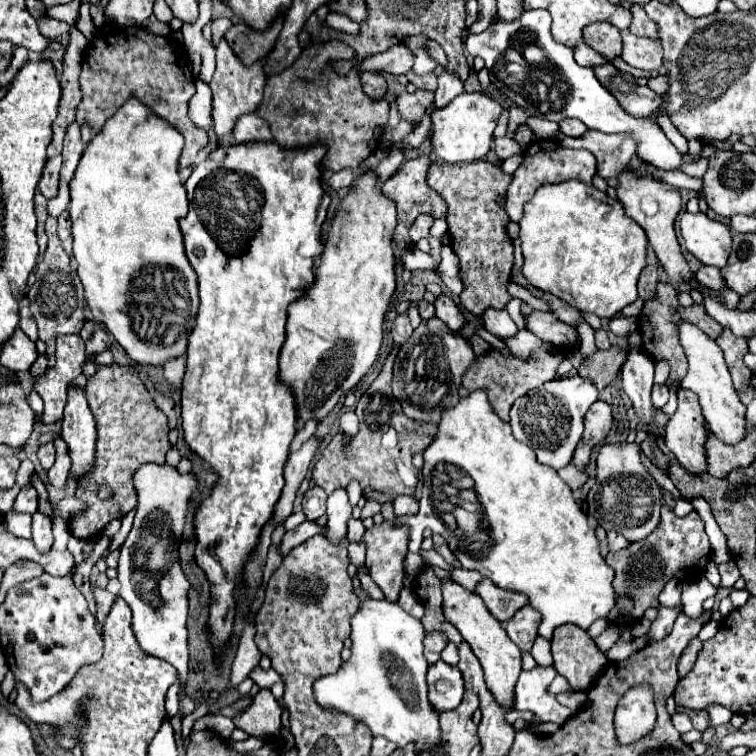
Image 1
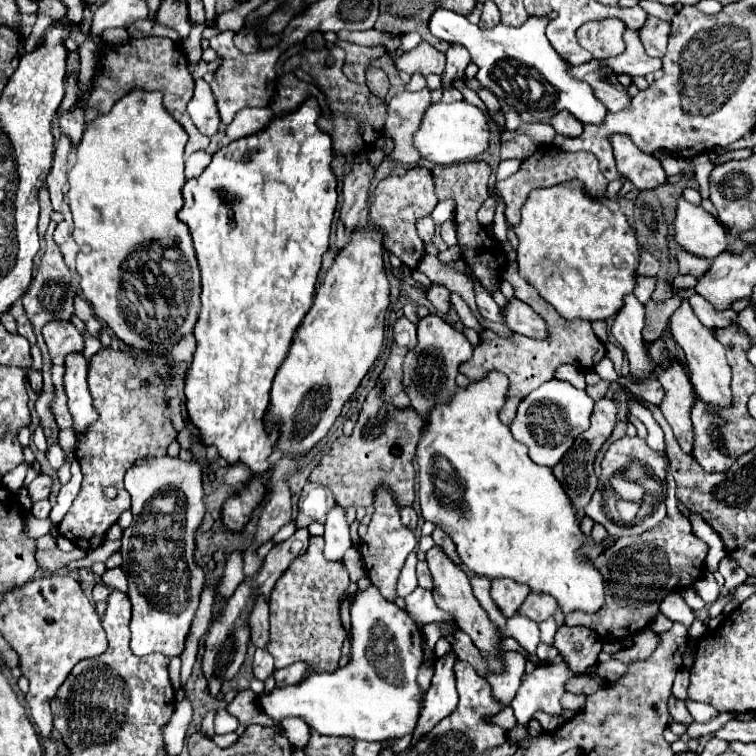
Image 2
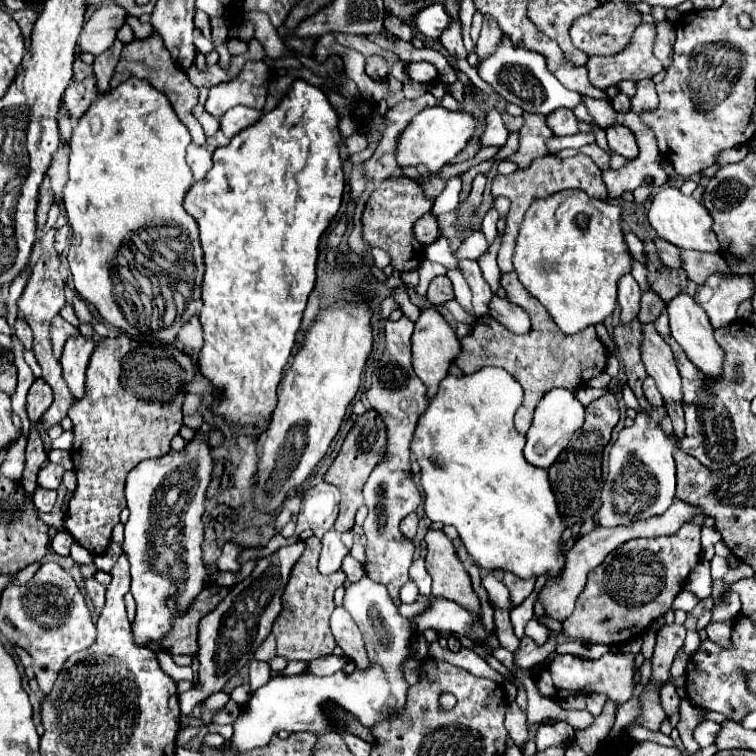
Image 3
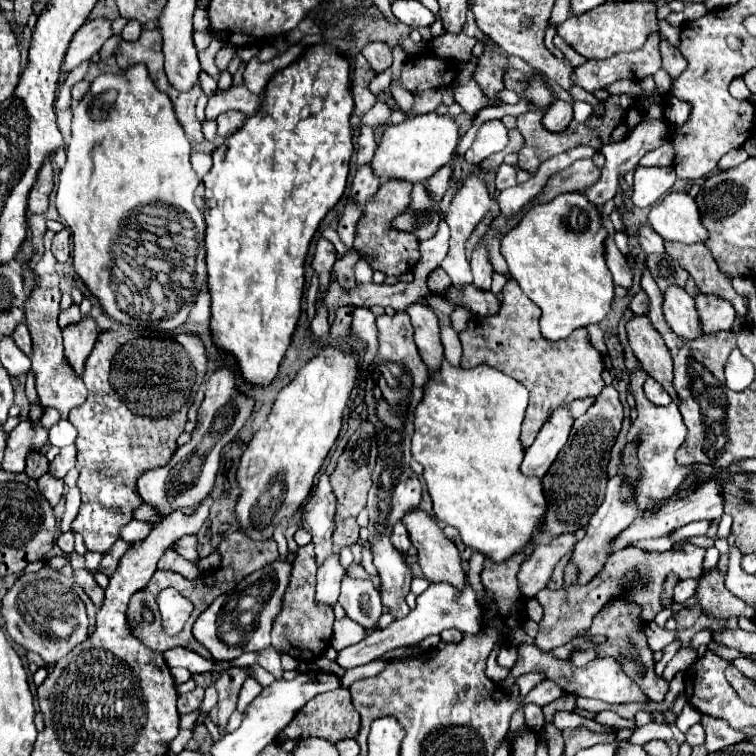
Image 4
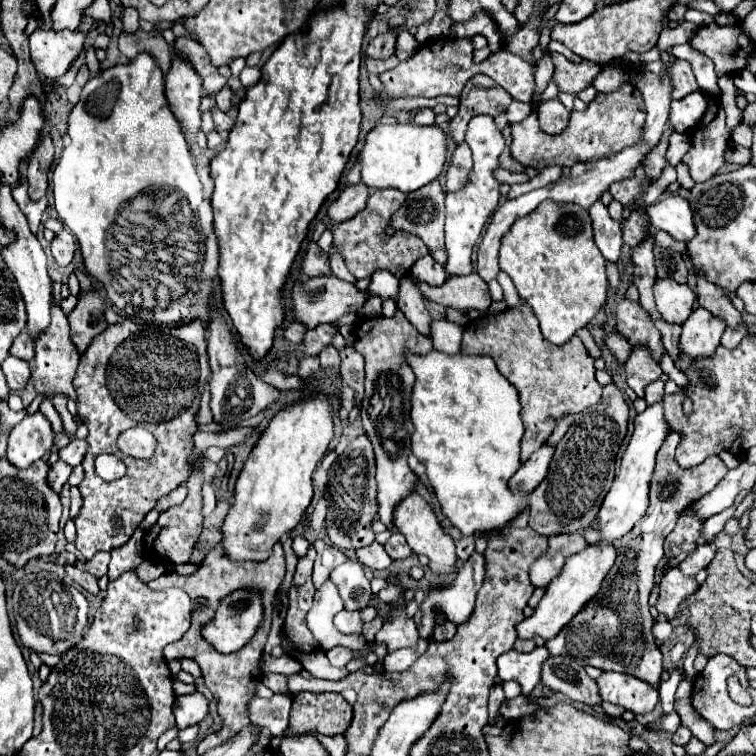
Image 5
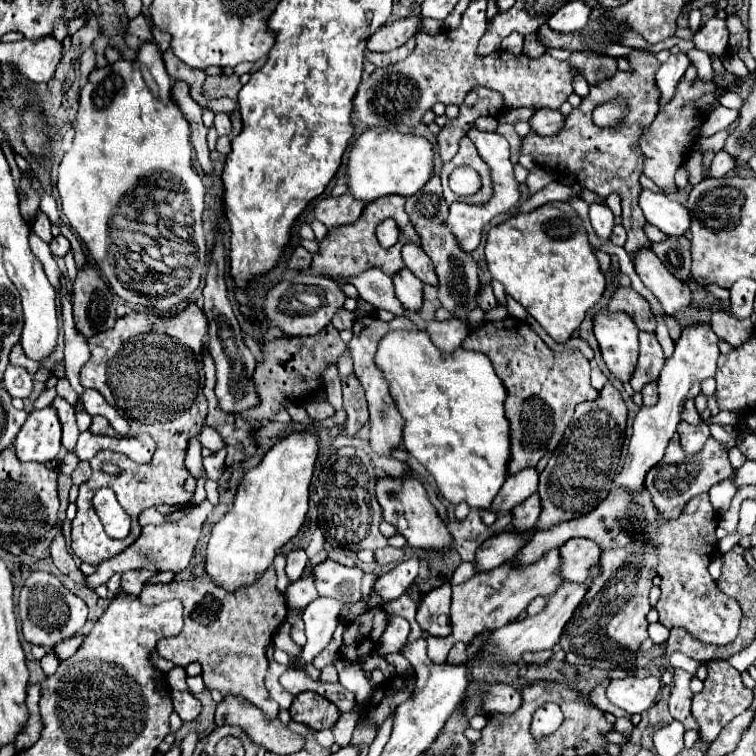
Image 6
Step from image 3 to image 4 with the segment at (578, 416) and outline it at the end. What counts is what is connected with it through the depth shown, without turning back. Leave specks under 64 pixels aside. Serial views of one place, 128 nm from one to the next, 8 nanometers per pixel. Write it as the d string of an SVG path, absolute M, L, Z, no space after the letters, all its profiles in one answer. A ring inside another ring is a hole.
M560 406L558 410L552 412L548 422L542 426L534 444L526 450L524 462L520 466L522 474L544 478L544 472L548 472L548 468L556 460L558 452L566 444L570 428L572 428L572 418L570 418L566 406Z

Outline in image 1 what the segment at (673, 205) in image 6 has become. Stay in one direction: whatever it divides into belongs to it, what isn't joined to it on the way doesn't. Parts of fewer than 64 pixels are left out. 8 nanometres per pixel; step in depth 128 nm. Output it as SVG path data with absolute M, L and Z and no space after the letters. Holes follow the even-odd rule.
M684 210L680 230L686 250L702 264L712 264L718 268L726 266L732 248L732 234L722 222L710 220L704 212L692 214Z

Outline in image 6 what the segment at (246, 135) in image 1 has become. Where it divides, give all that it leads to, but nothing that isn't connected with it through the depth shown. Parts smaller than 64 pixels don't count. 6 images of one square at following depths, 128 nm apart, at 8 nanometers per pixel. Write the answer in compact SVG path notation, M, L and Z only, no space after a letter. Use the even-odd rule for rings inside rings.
M218 112L214 118L214 128L218 130L218 134L230 134L232 132L232 124L230 124L230 116Z

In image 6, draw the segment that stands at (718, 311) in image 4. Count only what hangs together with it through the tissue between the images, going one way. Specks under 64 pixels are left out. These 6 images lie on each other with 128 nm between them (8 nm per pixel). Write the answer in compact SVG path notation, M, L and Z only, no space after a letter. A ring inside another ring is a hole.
M698 324L698 326L690 326L690 328L682 330L682 336L676 342L674 354L666 360L666 364L660 372L658 402L654 406L642 406L640 412L636 414L626 464L624 464L624 470L616 478L618 486L622 486L626 490L642 488L646 472L662 460L670 438L676 434L676 428L682 422L682 410L684 410L686 400L696 398L700 394L700 384L706 378L712 378L716 374L718 356L720 356L718 336L712 332L712 328L708 324Z

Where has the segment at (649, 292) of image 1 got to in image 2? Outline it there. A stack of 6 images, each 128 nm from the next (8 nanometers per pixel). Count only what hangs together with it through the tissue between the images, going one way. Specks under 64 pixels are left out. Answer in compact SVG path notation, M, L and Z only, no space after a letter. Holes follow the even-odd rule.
M640 248L640 266L638 266L638 274L642 274L642 276L656 276L658 268L660 268L660 262L658 262L652 254L648 254L644 248Z

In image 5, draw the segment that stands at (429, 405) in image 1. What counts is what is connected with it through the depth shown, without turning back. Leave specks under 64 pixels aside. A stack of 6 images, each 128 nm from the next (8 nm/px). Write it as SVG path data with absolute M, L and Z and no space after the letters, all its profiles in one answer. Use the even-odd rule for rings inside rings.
M424 256L424 258L416 260L416 264L412 264L410 272L418 282L426 282L430 286L440 286L446 282L444 266L438 264L432 256ZM408 274L400 278L400 292L396 298L398 310L404 312L404 316L422 332L428 336L430 330L430 314L424 306L424 296L420 296L420 288L416 288L416 280L412 280Z

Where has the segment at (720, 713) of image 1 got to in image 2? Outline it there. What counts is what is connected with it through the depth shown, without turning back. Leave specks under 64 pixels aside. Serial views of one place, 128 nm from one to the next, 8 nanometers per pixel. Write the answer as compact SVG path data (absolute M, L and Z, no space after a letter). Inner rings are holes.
M684 700L688 706L688 712L692 714L692 718L696 722L708 722L710 718L718 716L718 710L712 708L710 704L702 704L702 702L694 702L694 700Z

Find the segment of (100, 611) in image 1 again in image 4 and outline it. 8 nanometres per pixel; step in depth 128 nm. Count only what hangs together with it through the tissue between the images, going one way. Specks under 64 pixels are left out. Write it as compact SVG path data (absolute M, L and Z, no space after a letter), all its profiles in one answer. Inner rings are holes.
M78 568L74 570L74 580L84 588L84 592L92 598L92 602L96 606L102 606L102 598L104 598L104 590L96 584L94 576L86 570L86 568Z

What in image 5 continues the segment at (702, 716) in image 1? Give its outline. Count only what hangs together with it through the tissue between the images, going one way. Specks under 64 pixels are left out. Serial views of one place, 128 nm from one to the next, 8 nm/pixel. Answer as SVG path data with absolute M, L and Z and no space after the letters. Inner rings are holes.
M670 434L666 438L666 442L662 444L660 452L658 452L658 464L654 470L654 476L650 480L650 506L644 514L644 518L638 520L638 524L622 538L622 548L618 550L616 556L616 564L610 568L608 576L604 578L604 584L600 586L600 592L584 604L584 608L560 630L558 636L554 636L552 640L546 642L546 648L552 656L568 656L572 660L576 660L580 666L596 666L600 670L612 670L612 672L624 672L624 674L632 674L636 678L642 678L646 682L650 682L654 688L660 686L660 672L662 672L662 654L656 646L656 640L652 636L652 616L648 610L648 598L650 592L654 588L654 574L656 574L656 566L664 556L664 540L666 536L672 532L672 528L676 526L678 514L692 504L694 500L700 500L700 496L708 494L712 488L716 488L716 482L720 482L726 474L728 468L726 464L720 460L720 456L708 456L708 460L704 460L702 464L698 464L696 468L680 468L680 464L676 464L674 460L674 450L678 446L678 436Z

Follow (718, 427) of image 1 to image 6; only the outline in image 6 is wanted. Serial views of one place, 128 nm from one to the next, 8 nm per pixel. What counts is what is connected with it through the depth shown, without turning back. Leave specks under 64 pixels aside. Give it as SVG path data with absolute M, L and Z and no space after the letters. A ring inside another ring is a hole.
M640 248L632 262L636 274L640 276L644 286L654 292L668 316L674 316L680 308L690 304L692 294L686 282L676 280L650 248Z

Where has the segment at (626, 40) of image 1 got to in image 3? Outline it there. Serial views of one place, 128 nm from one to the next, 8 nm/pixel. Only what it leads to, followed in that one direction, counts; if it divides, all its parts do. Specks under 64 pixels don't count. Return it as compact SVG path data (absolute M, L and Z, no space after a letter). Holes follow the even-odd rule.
M642 24L640 28L636 28L634 36L632 36L632 42L618 54L614 56L590 56L586 68L588 68L588 80L596 86L596 88L610 88L622 80L644 80L644 78L652 78L656 76L662 68L660 60L654 56L652 48L654 48L654 36L656 36L656 28L652 24Z

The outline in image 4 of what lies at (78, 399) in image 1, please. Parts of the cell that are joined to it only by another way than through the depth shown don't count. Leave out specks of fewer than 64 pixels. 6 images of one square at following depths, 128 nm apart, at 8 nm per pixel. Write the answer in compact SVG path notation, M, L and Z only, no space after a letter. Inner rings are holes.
M82 318L80 324L70 324L68 328L62 330L64 354L78 374L82 374L84 362L86 362L88 354L92 352L98 334L100 332L98 332L94 318Z

